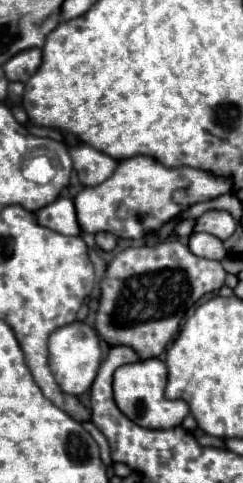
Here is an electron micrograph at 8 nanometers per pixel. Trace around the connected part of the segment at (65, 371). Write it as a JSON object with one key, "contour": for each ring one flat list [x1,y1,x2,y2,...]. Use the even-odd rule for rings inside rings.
{"contour":[[73,322,69,326,57,328,49,336,49,366,51,366,51,372,53,372,59,388,67,394,81,396,83,392,87,392,91,388,91,384,97,376,101,358,103,358,103,350,101,350,97,332,85,322]]}

